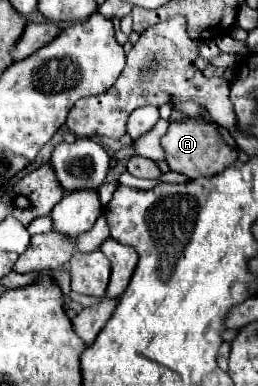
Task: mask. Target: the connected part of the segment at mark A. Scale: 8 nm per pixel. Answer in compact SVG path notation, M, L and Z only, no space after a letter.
M183 118L171 122L161 144L167 154L167 164L171 166L171 170L181 172L191 180L199 176L215 176L217 172L223 172L227 164L233 164L237 160L235 146L227 144L217 126L207 118Z

